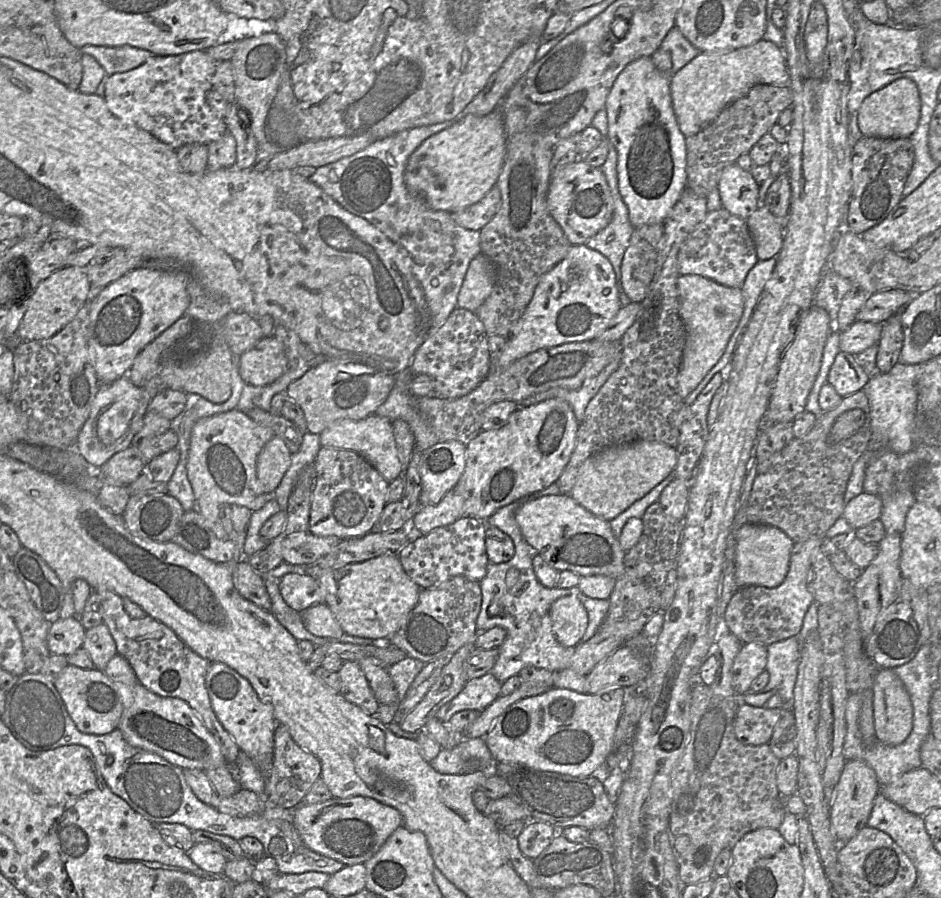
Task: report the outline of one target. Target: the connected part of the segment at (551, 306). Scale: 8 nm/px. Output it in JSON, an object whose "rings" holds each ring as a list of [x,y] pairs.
{"rings":[[[585,244],[572,245],[565,258],[539,280],[525,312],[508,333],[502,353],[497,359],[491,360],[490,373],[504,370],[517,359],[540,349],[552,348],[565,343],[594,340],[621,308],[616,276],[609,260]]]}

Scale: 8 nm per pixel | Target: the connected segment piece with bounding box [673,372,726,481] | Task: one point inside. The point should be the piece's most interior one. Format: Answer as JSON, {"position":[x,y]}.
{"position":[691,420]}

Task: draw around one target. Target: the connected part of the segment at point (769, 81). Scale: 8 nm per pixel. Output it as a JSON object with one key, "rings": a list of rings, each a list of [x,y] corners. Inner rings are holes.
{"rings":[[[766,40],[732,50],[700,52],[671,77],[671,97],[679,128],[685,137],[697,134],[731,103],[756,85],[789,86],[784,51]]]}

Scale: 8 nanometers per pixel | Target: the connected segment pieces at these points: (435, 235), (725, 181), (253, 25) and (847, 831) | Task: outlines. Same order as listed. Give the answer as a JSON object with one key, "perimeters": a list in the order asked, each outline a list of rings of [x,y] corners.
{"perimeters":[[[[455,121],[404,130],[384,139],[375,140],[365,149],[307,173],[309,179],[346,211],[359,216],[404,248],[412,260],[412,273],[419,282],[430,312],[429,334],[437,330],[457,308],[457,297],[470,262],[481,252],[480,231],[465,229],[455,223],[451,213],[433,210],[407,189],[404,171],[410,155],[429,137],[450,128]]],[[[736,163],[723,169],[717,188],[722,208],[743,220],[760,206],[757,183],[750,172]]],[[[234,14],[228,15],[228,24],[218,38],[218,44],[241,41],[245,38],[258,37],[264,33],[276,33],[277,25],[273,19],[245,19]]],[[[848,760],[845,762],[830,806],[831,828],[838,842],[848,842],[862,828],[867,826],[874,800],[880,793],[881,787],[876,773],[867,763],[862,760]]]]}

